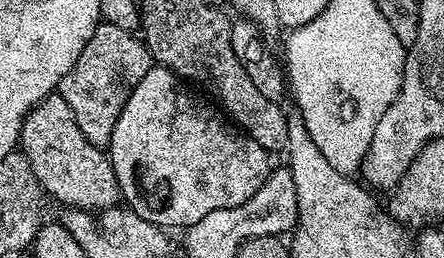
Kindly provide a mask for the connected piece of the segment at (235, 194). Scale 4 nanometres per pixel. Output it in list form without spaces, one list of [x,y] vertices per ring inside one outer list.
[[[149,68],[127,98],[107,145],[107,155],[113,163],[124,203],[139,214],[139,218],[166,230],[190,228],[203,218],[203,214],[211,214],[211,210],[223,210],[247,202],[247,198],[263,186],[271,171],[270,152],[263,150],[259,142],[244,132],[230,126],[216,107],[200,104],[185,87],[186,81],[170,68]]]

